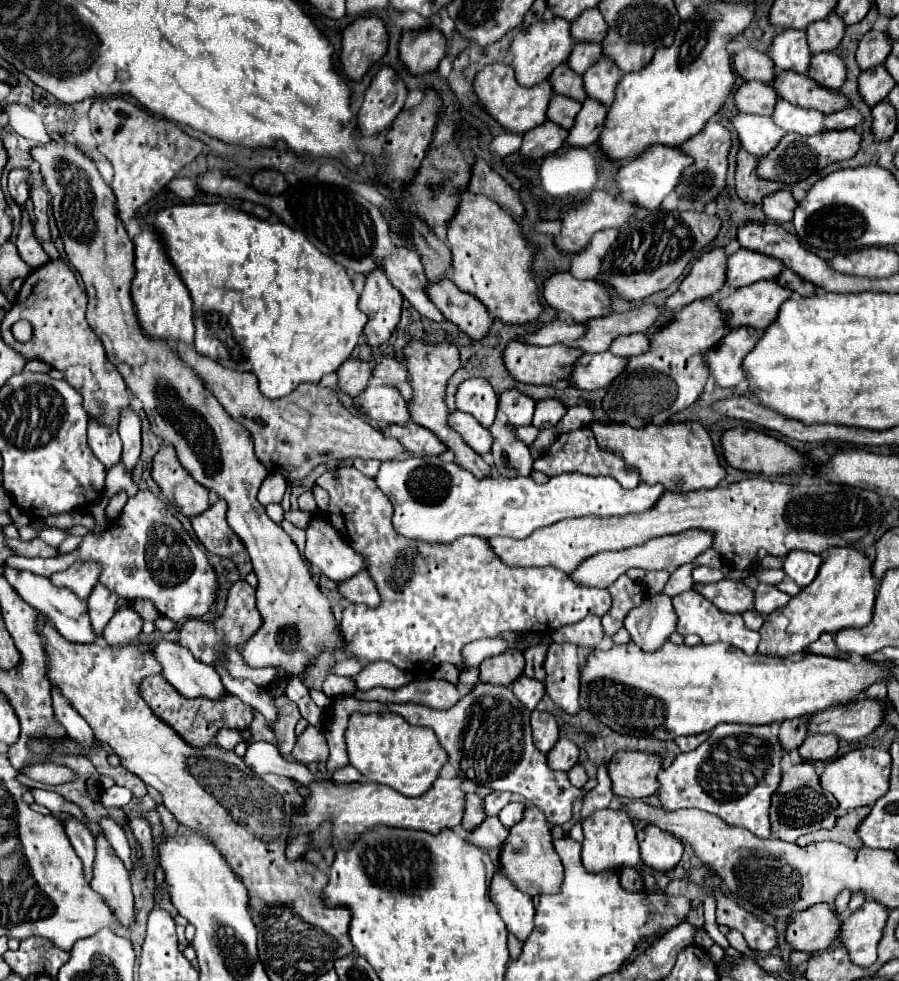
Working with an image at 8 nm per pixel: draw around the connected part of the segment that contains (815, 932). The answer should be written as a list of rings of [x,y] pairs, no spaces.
[[[818,903],[794,915],[786,929],[786,941],[794,951],[820,953],[838,941],[840,919],[830,903]]]

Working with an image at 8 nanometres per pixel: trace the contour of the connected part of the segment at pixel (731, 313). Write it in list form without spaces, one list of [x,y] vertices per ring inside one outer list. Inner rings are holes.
[[[764,279],[732,291],[718,305],[728,315],[728,329],[756,327],[764,331],[770,327],[780,305],[792,297],[792,291],[774,279]]]

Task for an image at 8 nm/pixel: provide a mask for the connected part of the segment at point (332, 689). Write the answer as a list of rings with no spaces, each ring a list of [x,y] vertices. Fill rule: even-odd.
[[[328,675],[322,683],[322,691],[328,695],[328,697],[338,697],[342,693],[348,693],[348,691],[356,691],[354,687],[354,681],[350,677],[338,677],[338,675]]]

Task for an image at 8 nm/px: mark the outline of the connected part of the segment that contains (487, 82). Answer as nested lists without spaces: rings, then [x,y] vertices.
[[[492,63],[486,65],[474,79],[476,95],[480,97],[486,111],[508,131],[512,133],[526,133],[546,121],[546,109],[550,103],[550,97],[554,95],[550,81],[542,81],[534,87],[522,87],[518,85],[514,77],[514,69],[506,63]]]

